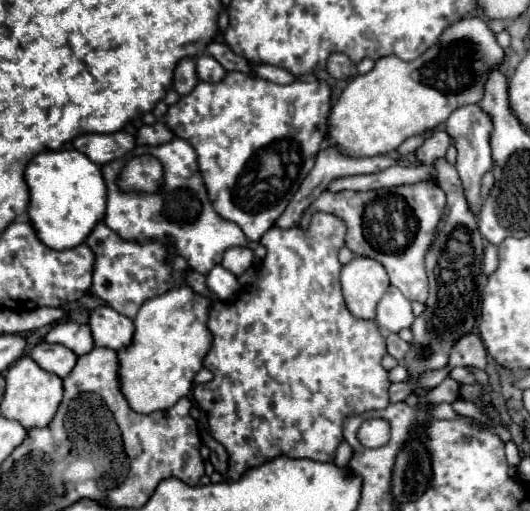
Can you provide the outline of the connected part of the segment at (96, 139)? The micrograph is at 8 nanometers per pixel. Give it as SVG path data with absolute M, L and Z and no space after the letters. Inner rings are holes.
M127 132L113 134L81 134L73 140L75 150L85 154L95 164L107 164L115 158L121 158L135 148L135 136Z

